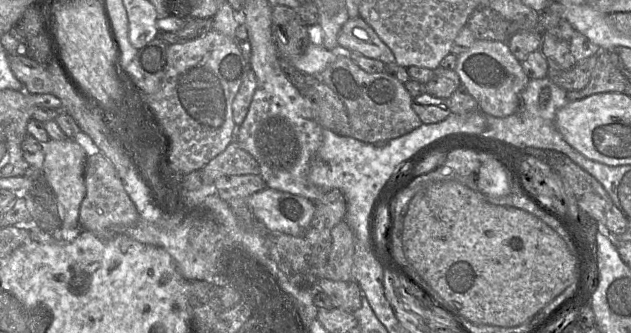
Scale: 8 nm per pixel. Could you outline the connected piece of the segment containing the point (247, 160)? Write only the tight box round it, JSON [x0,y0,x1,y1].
[201,143,260,185]

